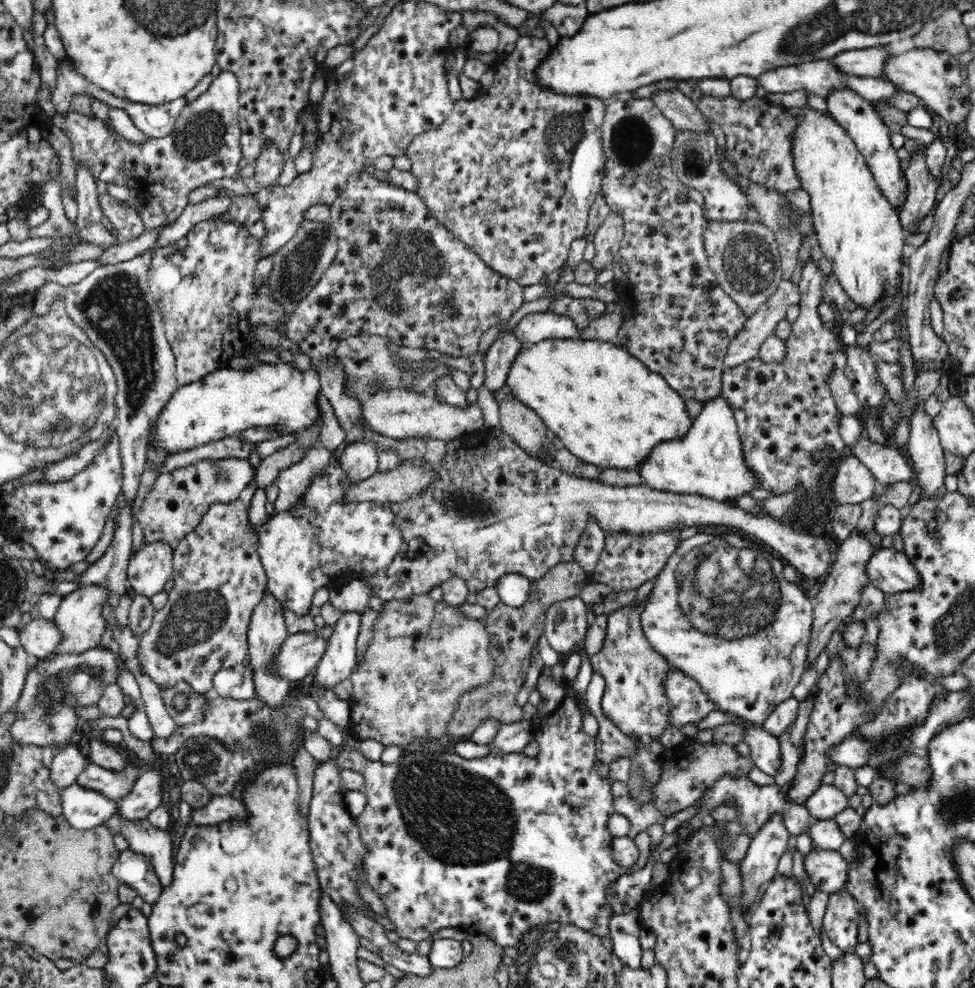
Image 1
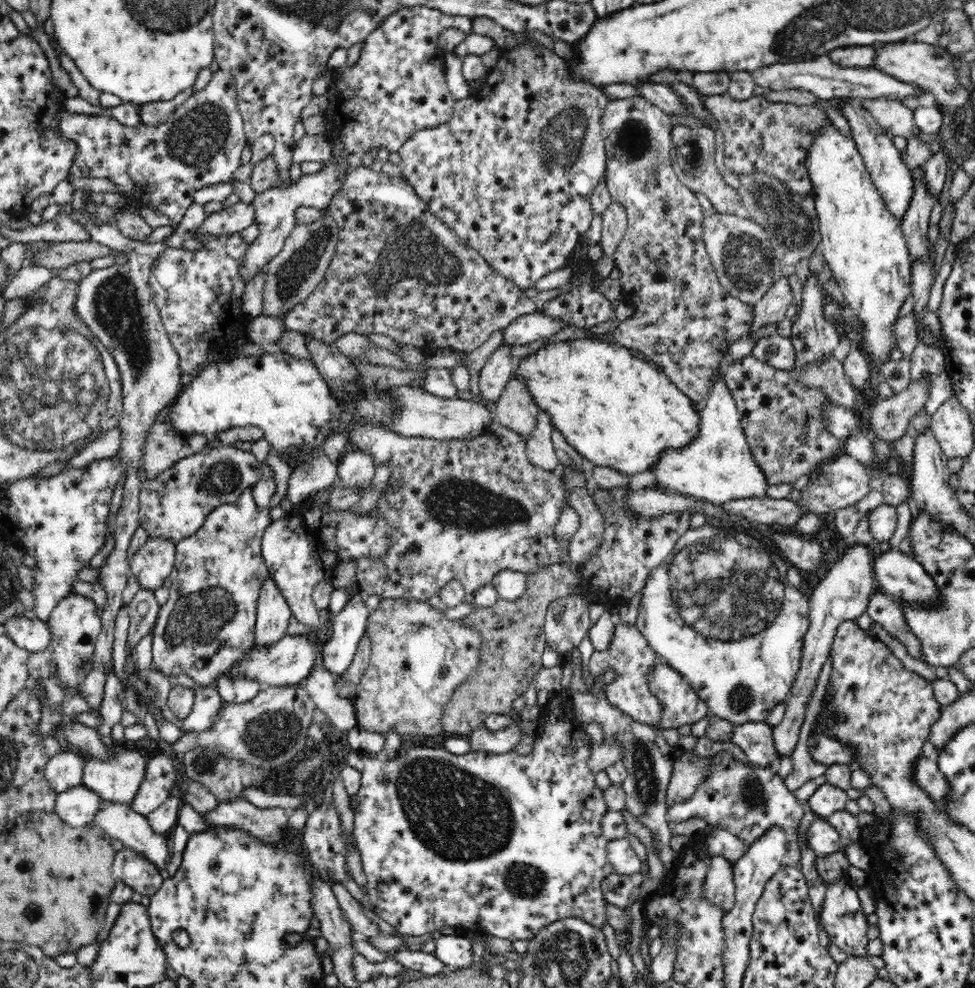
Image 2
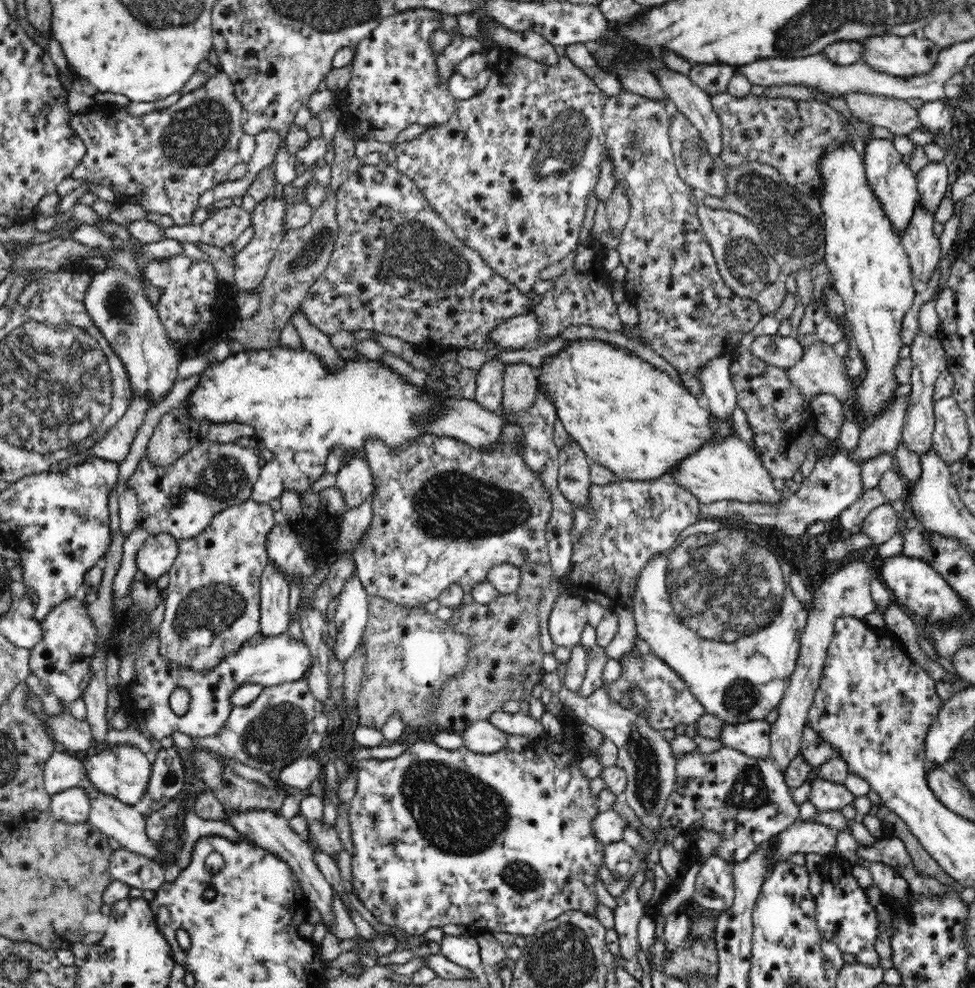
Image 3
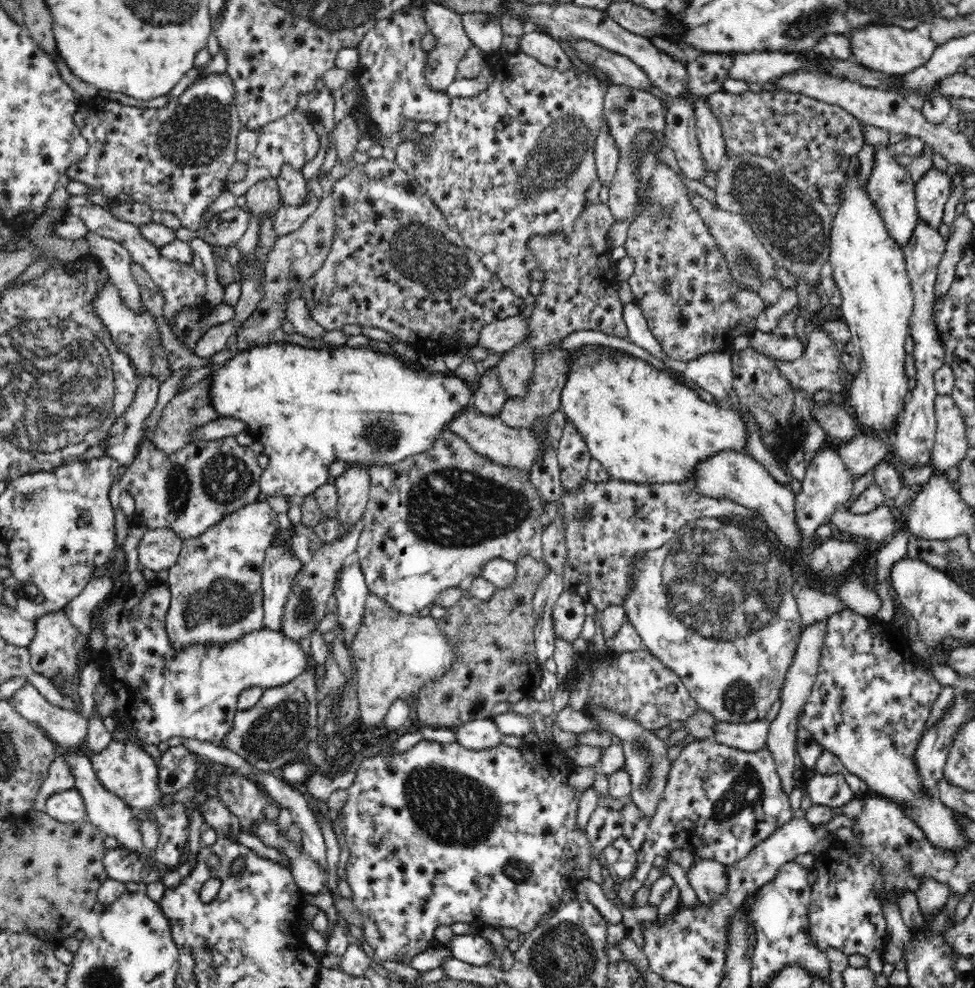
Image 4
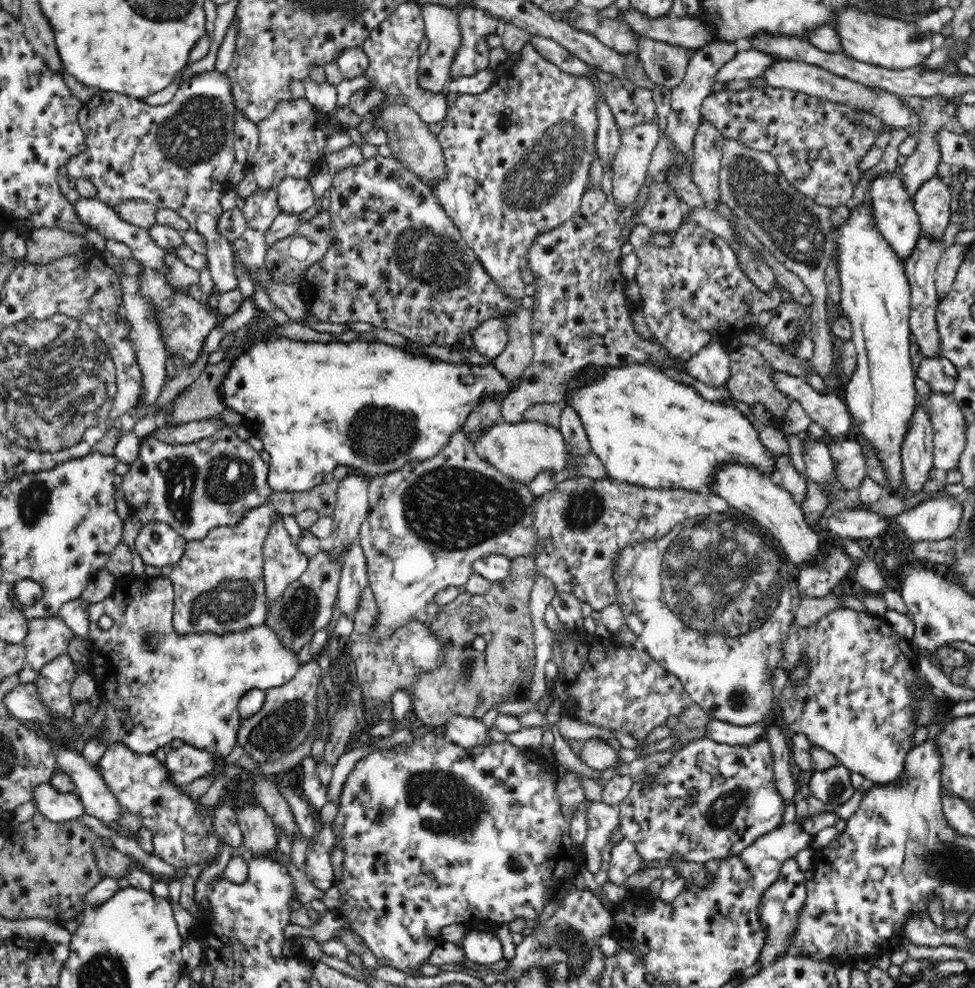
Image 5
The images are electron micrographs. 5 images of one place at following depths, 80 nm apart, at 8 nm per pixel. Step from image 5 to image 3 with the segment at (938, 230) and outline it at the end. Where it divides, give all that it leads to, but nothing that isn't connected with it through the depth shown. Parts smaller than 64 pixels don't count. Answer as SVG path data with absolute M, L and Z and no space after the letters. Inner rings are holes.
M930 161L915 174L915 177L919 194L918 203L922 203L922 207L934 216L948 190L948 168L942 161Z

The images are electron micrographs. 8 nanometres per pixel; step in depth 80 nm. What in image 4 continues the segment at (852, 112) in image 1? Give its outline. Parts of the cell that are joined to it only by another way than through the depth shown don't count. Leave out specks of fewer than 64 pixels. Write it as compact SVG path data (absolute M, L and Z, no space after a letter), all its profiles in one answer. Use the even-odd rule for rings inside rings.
M889 145L875 146L873 155L874 164L868 178L867 189L870 199L882 215L882 221L890 233L890 237L904 248L912 236L914 227L917 225L919 214L915 201L914 179L910 177L907 167L903 167L896 161L898 155Z

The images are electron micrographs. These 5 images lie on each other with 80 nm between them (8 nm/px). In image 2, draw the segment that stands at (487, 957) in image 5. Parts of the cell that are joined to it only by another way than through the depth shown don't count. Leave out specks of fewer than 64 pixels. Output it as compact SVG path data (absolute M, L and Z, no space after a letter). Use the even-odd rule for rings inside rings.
M459 934L441 936L434 941L432 954L451 970L470 968L474 964L471 940Z

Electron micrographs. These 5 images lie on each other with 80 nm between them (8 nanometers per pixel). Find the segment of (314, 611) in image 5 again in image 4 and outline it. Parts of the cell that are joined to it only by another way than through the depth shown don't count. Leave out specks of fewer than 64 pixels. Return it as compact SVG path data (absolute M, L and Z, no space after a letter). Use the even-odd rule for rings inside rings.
M363 520L356 522L354 526L350 526L350 530L346 532L346 535L342 535L331 543L325 543L318 547L318 550L312 556L312 560L305 564L302 580L297 586L294 586L288 603L286 603L284 608L284 616L282 616L280 632L284 633L290 640L299 642L301 638L308 637L328 613L326 611L326 603L335 592L337 572L342 570L344 560L350 554L356 552L357 542L363 532L363 527Z

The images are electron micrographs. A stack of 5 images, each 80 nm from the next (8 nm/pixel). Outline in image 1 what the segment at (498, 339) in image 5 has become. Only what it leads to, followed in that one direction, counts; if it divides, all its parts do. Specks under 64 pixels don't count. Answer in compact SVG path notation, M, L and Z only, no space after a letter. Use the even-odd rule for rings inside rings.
M547 310L525 315L512 331L523 345L533 345L550 339L579 338L582 329L570 317Z

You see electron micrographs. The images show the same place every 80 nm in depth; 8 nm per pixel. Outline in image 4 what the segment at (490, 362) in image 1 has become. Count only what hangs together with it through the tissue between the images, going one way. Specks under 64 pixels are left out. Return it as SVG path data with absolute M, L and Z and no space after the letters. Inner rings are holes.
M487 369L479 376L478 388L473 392L469 404L476 413L498 415L508 396L499 383L497 372Z

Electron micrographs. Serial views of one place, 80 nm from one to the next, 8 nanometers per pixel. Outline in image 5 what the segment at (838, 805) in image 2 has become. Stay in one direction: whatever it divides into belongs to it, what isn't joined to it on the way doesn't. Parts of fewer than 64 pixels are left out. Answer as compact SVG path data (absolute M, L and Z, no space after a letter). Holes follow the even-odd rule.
M843 764L813 771L809 781L810 793L824 804L842 805L855 793L850 773Z

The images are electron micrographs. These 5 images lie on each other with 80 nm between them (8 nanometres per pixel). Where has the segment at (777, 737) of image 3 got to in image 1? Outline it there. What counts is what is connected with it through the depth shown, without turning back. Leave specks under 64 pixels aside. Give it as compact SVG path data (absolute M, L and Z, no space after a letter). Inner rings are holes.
M854 531L846 540L843 540L838 548L836 560L831 564L826 581L823 582L817 596L814 598L812 612L812 632L810 632L810 642L808 642L808 660L806 669L810 663L819 656L820 652L826 648L832 632L843 622L852 611L861 605L862 590L870 584L870 578L866 574L867 560L872 556L875 549L866 538L866 535Z

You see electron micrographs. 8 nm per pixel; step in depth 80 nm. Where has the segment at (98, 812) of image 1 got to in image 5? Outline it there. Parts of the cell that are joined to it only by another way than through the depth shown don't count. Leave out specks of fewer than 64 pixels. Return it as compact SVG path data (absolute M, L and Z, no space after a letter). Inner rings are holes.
M49 781L34 788L32 800L37 804L37 811L52 822L74 821L85 812L85 806L77 794L58 792Z

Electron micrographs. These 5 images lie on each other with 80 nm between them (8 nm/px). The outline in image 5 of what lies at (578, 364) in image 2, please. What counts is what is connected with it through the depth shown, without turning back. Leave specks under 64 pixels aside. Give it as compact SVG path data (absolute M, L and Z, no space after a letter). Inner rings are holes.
M644 362L607 366L593 381L582 381L581 385L570 389L566 405L573 408L580 417L591 451L603 463L607 476L630 485L652 490L684 488L700 492L704 488L709 490L714 482L714 472L722 464L738 462L769 476L778 471L778 457L760 443L758 431L740 410L722 402L706 400L694 388L674 381L663 371Z

